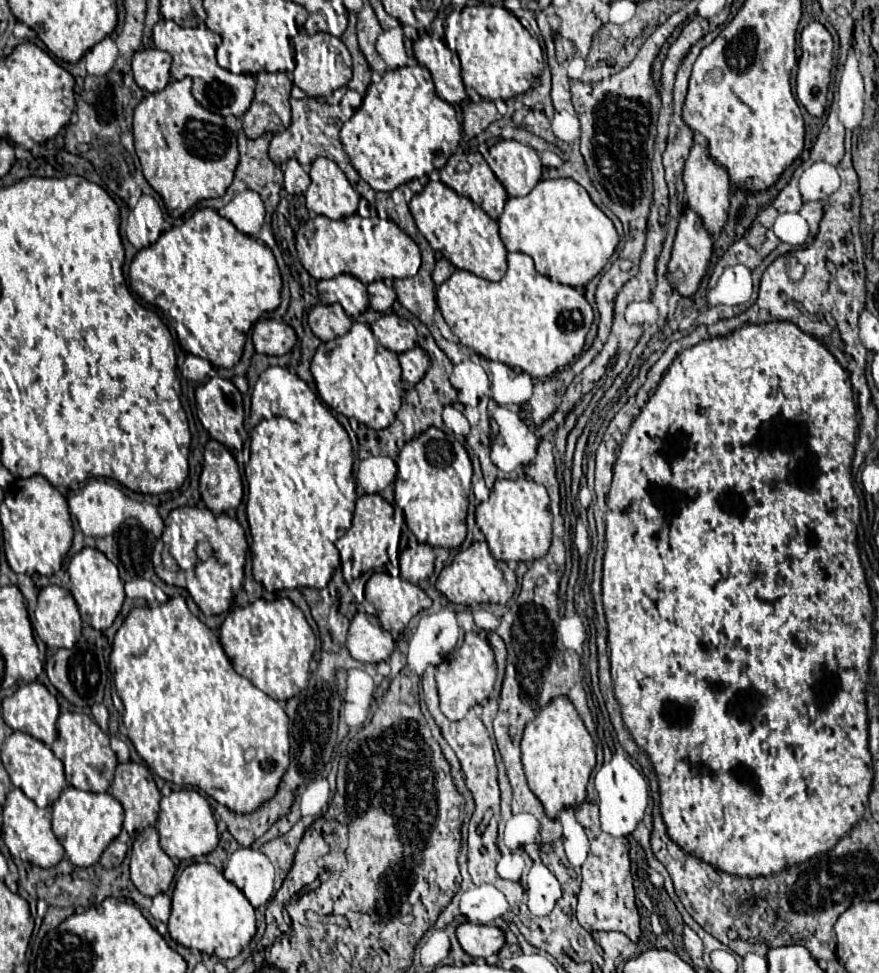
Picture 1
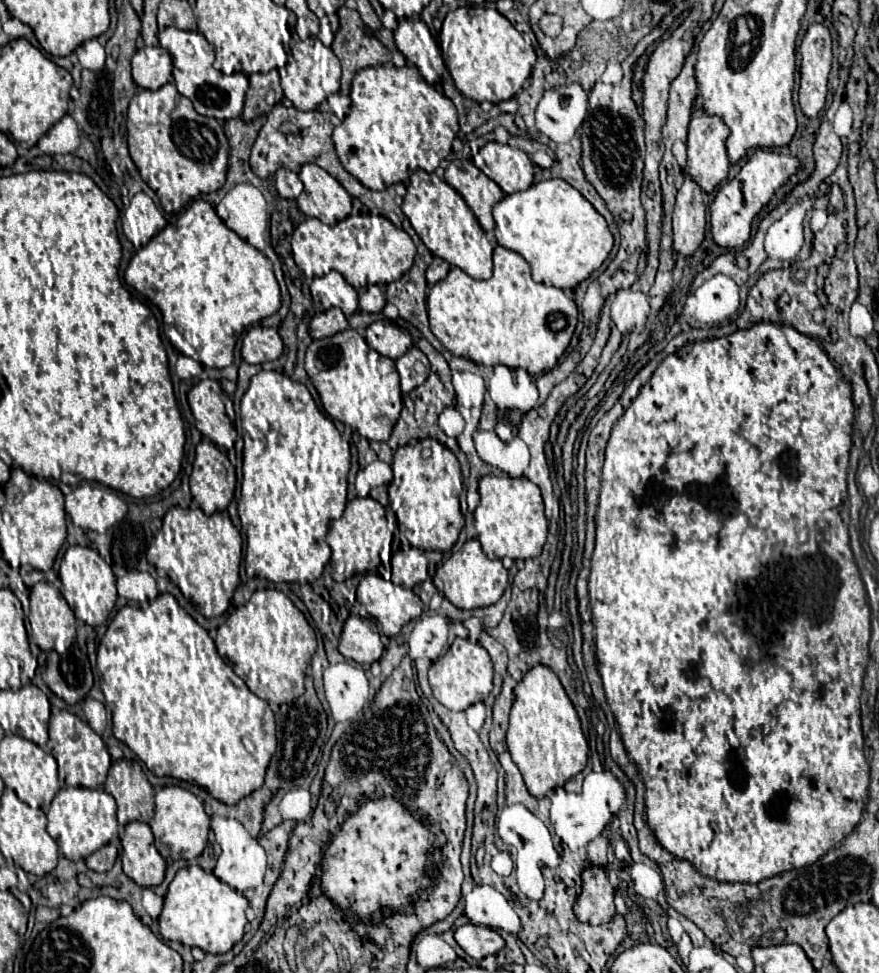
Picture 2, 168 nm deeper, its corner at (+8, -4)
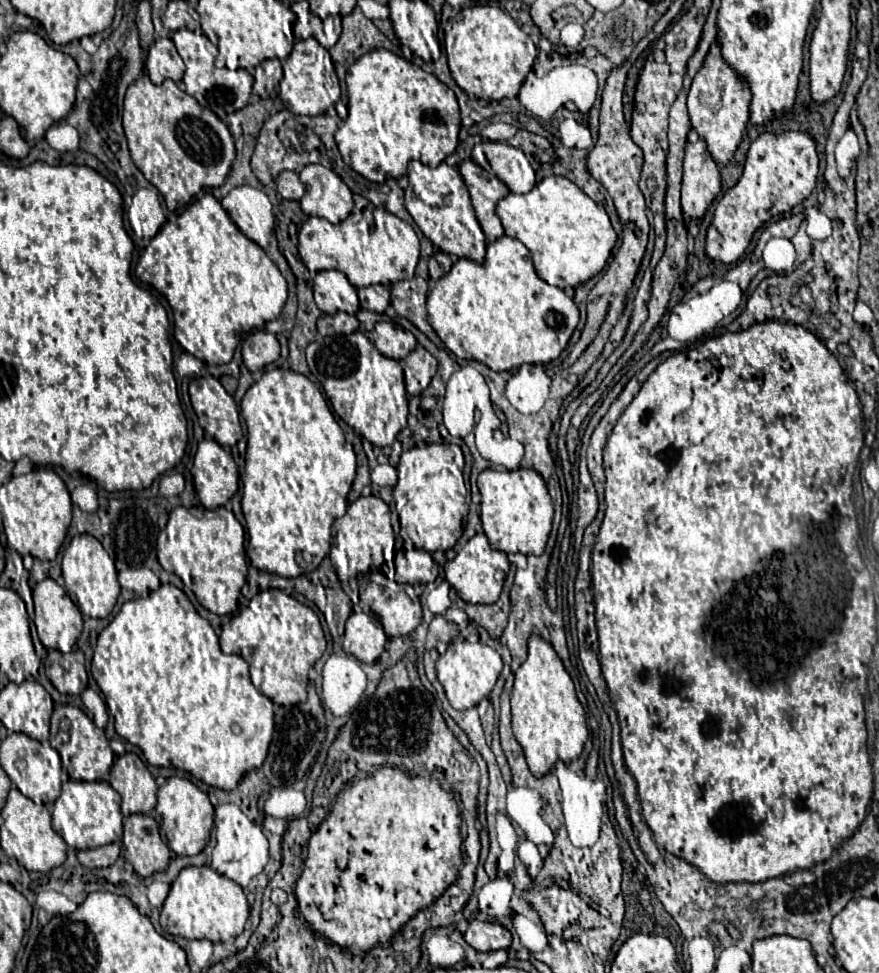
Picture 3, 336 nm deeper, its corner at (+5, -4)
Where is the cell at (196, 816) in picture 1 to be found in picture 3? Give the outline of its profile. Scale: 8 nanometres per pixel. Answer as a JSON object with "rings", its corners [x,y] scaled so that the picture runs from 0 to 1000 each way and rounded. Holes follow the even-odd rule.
{"rings":[[[196,798],[180,812],[175,841],[182,847],[193,874],[198,874],[203,880],[221,880],[232,874],[239,861],[239,853],[243,849],[243,835],[243,828],[239,826],[237,818],[223,806],[218,806],[214,800]]]}

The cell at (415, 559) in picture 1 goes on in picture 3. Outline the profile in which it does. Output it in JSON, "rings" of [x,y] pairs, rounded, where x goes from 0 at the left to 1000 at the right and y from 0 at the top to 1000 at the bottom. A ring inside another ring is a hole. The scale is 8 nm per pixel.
{"rings":[[[456,543],[458,562],[449,568],[449,597],[453,600],[471,598],[485,600],[494,598],[498,592],[498,582],[491,569],[471,562],[462,545]]]}

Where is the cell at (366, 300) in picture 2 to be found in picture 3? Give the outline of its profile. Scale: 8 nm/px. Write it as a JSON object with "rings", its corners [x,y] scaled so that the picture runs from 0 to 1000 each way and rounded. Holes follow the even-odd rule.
{"rings":[[[432,292],[410,296],[407,298],[407,306],[410,306],[410,317],[421,319],[421,321],[432,321],[432,323],[444,312],[444,300],[437,294],[432,294]]]}

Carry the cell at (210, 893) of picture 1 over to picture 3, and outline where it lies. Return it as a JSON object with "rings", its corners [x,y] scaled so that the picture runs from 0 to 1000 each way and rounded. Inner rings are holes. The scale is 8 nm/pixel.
{"rings":[[[214,890],[196,906],[187,933],[182,935],[182,952],[196,962],[207,962],[214,966],[237,964],[246,970],[275,960],[282,941],[284,929],[275,911],[248,898],[239,890]]]}

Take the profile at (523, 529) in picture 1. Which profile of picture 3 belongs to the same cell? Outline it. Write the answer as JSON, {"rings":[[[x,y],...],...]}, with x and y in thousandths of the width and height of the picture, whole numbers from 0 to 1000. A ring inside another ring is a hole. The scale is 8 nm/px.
{"rings":[[[555,481],[544,489],[544,502],[548,508],[546,534],[557,561],[576,569],[594,567],[594,569],[614,571],[626,551],[628,528],[630,528],[630,518],[623,508],[619,491],[603,481],[589,481],[576,485]]]}

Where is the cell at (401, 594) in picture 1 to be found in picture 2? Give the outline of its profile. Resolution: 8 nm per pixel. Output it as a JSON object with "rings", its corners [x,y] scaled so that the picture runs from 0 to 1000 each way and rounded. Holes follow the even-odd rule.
{"rings":[[[443,545],[443,549],[440,549],[438,555],[436,555],[433,580],[431,580],[431,584],[424,586],[424,588],[414,588],[414,590],[418,589],[418,592],[415,592],[415,594],[408,598],[408,602],[406,602],[406,617],[408,617],[408,621],[413,621],[415,627],[429,637],[431,652],[438,652],[438,654],[449,654],[449,652],[454,652],[454,647],[456,647],[458,641],[463,641],[465,637],[479,633],[479,629],[481,629],[481,621],[479,621],[477,613],[474,613],[470,606],[463,606],[463,604],[458,604],[458,602],[449,602],[447,598],[443,598],[446,592],[446,555],[447,547]]]}

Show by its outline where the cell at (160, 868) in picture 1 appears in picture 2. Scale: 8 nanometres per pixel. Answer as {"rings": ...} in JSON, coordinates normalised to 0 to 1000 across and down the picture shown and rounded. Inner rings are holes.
{"rings":[[[149,845],[140,853],[140,896],[160,913],[181,911],[188,902],[188,884],[174,867],[174,855],[165,845]]]}

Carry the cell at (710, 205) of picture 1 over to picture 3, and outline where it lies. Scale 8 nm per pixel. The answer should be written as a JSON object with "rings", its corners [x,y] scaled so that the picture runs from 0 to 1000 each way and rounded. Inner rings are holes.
{"rings":[[[815,43],[787,80],[783,115],[787,132],[796,138],[796,142],[801,142],[801,146],[805,146],[805,154],[810,154],[810,160],[817,169],[826,169],[835,160],[835,154],[840,152],[853,123],[853,103],[856,95],[849,82],[837,76],[835,70],[819,58],[819,45]]]}

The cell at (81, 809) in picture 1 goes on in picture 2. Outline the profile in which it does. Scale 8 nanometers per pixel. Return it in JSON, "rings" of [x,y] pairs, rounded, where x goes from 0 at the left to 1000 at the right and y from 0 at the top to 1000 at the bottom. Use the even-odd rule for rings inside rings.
{"rings":[[[101,810],[67,812],[53,835],[53,855],[65,865],[67,876],[74,882],[83,886],[97,884],[133,857],[129,818],[124,818],[119,812],[101,812]]]}

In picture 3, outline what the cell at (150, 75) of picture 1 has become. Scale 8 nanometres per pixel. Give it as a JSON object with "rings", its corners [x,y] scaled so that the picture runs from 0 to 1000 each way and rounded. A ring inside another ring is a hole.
{"rings":[[[180,39],[166,58],[166,72],[175,86],[184,86],[189,80],[205,84],[209,76],[209,64],[200,53],[193,39]]]}

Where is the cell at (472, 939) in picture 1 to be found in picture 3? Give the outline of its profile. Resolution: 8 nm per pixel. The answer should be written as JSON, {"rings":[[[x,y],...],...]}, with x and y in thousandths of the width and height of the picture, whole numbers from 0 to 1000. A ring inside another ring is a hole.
{"rings":[[[537,946],[532,950],[532,956],[528,958],[530,968],[544,976],[544,978],[560,978],[560,976],[573,976],[582,970],[582,960],[567,948],[548,948]]]}

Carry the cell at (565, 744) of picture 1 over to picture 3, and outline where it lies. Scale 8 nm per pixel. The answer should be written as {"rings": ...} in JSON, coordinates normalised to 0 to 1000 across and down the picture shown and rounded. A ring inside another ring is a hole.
{"rings":[[[617,654],[601,656],[601,676],[587,691],[582,721],[582,750],[598,775],[598,783],[608,798],[619,798],[633,781],[651,783],[660,777],[669,758],[667,734],[655,715],[653,701],[644,691],[630,664]]]}

